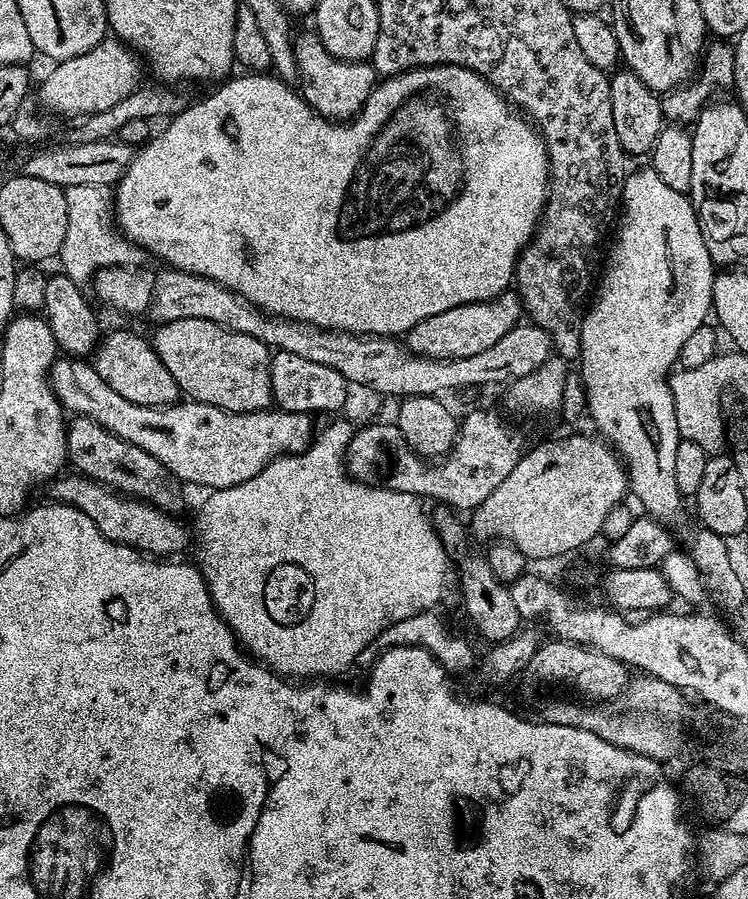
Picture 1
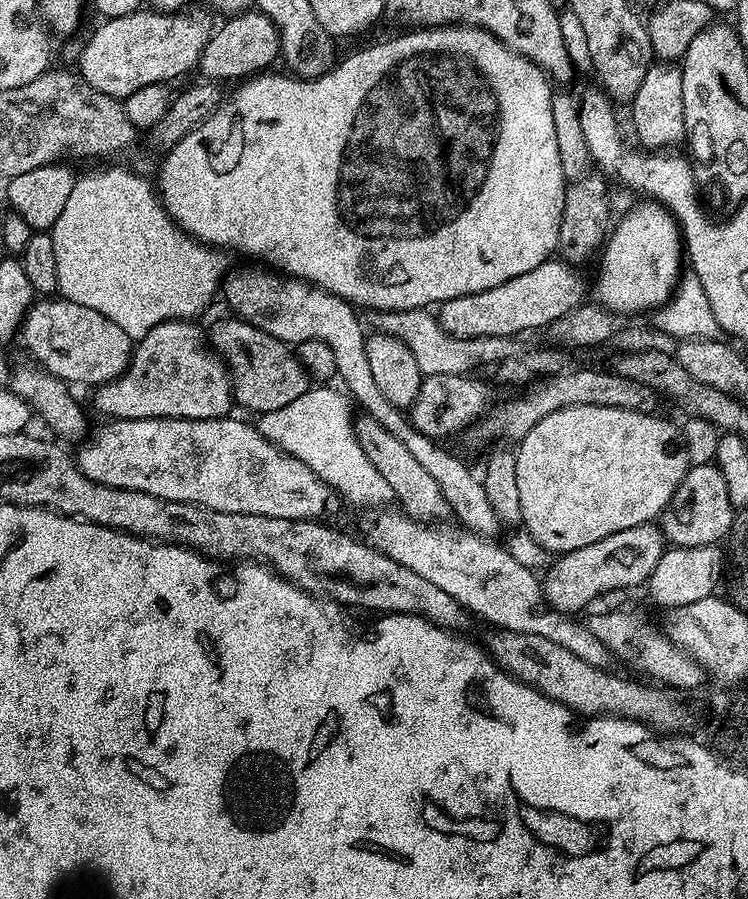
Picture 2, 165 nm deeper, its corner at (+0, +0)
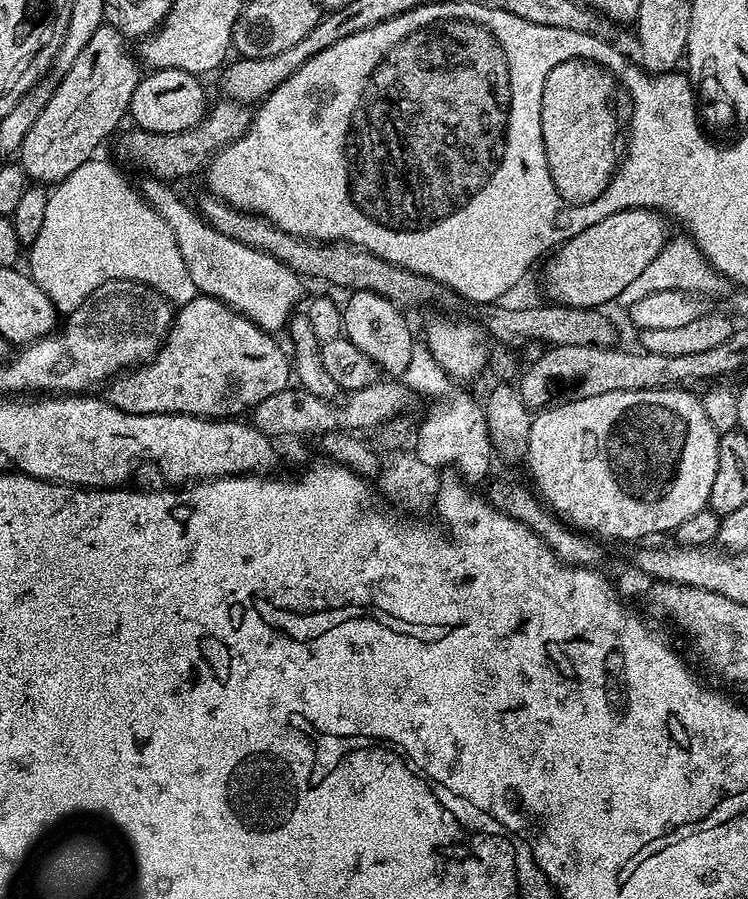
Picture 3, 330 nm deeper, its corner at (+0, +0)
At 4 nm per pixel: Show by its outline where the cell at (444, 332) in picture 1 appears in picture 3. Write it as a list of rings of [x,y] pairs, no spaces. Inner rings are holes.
[[[631,208],[610,214],[602,218],[602,222],[594,222],[594,226],[582,230],[582,234],[574,234],[574,238],[555,249],[544,268],[547,299],[554,304],[565,304],[567,308],[593,310],[616,302],[622,290],[658,257],[669,241],[670,232],[664,223],[665,217],[651,208]]]

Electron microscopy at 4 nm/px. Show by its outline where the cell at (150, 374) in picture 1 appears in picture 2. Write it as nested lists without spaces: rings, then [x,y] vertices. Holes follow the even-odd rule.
[[[40,298],[24,315],[22,337],[33,361],[51,376],[57,376],[69,386],[75,384],[108,384],[119,378],[132,360],[134,341],[90,306],[78,306],[63,298]]]

